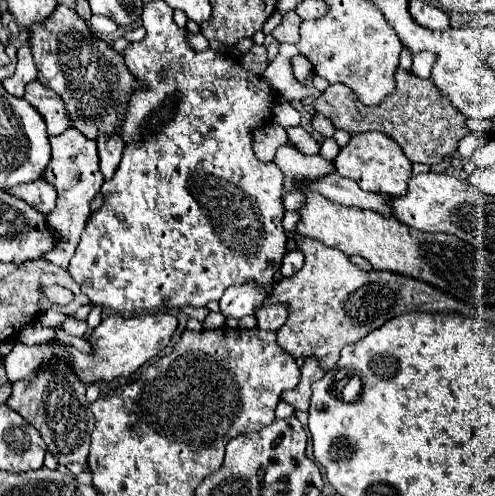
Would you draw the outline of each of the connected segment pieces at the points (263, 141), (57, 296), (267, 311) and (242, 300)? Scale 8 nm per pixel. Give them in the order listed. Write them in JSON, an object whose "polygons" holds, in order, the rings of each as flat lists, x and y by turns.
{"polygons":[[[268,122,264,128,252,132,252,148,260,162,274,162,274,154,280,146,294,146,280,124]],[[52,286,52,288,44,288,44,294,54,302,54,304,68,304,68,300,72,300,72,292,68,292,66,288,60,286]],[[276,304,268,307,260,307,255,310,258,326,262,330,278,330,286,318,288,318,288,306,286,304]],[[240,284,228,288,220,298,220,314,224,318,242,318,254,314,256,304,264,304,264,300,272,294,274,284,268,288,256,288,256,284]]]}

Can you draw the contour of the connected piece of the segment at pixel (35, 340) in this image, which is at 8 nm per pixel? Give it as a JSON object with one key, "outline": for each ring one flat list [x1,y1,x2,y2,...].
{"outline":[[30,322,28,328,22,328,22,332,18,334,18,340,24,342,26,346,32,346,32,344,42,344,44,340,52,340,54,336,56,336,54,328,42,326,40,322]]}

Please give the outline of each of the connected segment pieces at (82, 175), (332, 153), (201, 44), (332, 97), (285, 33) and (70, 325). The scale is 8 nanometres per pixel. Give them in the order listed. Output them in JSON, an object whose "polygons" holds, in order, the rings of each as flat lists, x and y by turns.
{"polygons":[[[74,128,62,132,60,136,52,136,50,138,50,148,52,148,52,158,50,158,42,176,48,184,52,184,56,188,56,194,58,194,56,208,46,216,46,226,54,232,56,244,42,258,46,258,48,262,52,262,60,268,68,268,70,260,76,252,76,246,80,242,82,230,84,230,84,226,86,226,86,222,92,214,90,202,100,192,100,186,104,184,104,178,100,176,100,168,98,168,96,142,86,140,84,136,76,134]],[[326,138,326,140,322,140,322,146,320,146,320,152,318,152,318,154,334,164,338,152,340,152,340,148,338,148,336,140,334,140,334,138]],[[186,30,186,42,188,42,188,46,190,46,192,50,196,50,196,52,208,50,208,40,204,40,204,36,200,36,200,34,192,34,192,32]],[[398,70,396,76,398,88,380,108,364,108,356,104,356,100,352,100,352,92,348,92,348,88,344,88,342,84,332,84,314,100,314,110,328,118,334,128,346,130,350,136,370,130,390,136,400,144,410,162,434,166,440,164,444,158,456,154,458,140,470,132,466,128,466,118,460,116,460,112,456,112,456,108,452,108,448,100,444,100,436,92,430,78,422,80,412,72,404,70]],[[294,12,284,14,284,20,278,28,272,30,274,40,278,42,288,42,288,44,296,44,296,36,298,36,298,28,300,28,300,18]],[[66,318,60,328,70,334,70,336,76,336,76,338,84,338,86,334,86,322,78,322,78,320,72,320,72,318]]]}

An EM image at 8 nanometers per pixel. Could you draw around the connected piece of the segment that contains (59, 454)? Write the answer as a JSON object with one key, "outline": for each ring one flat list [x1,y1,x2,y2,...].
{"outline":[[56,360,56,364,48,364,48,368,32,376,32,380,12,384,12,396,6,404,40,432,40,436,48,446,48,452,58,460,58,464,70,464,70,462,86,464,90,434,94,430,94,414,86,406,84,394,86,388,84,384,80,384,80,380,76,380,72,368]]}

